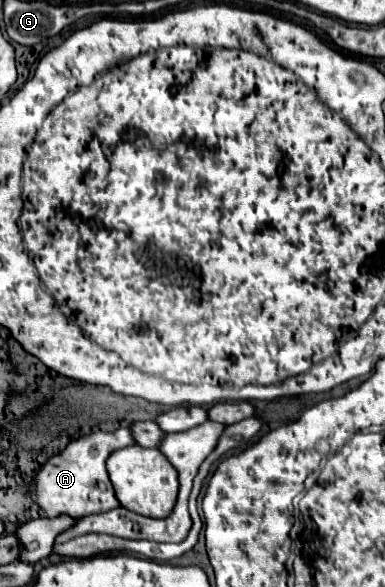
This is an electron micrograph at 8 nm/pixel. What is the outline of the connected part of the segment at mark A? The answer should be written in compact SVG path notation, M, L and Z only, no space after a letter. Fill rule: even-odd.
M118 428L114 432L94 432L72 440L62 452L48 458L48 462L34 474L34 486L30 490L32 500L46 512L48 518L56 518L60 514L82 518L120 506L120 502L116 502L116 496L112 496L106 460L108 454L130 444L134 442L128 428Z

